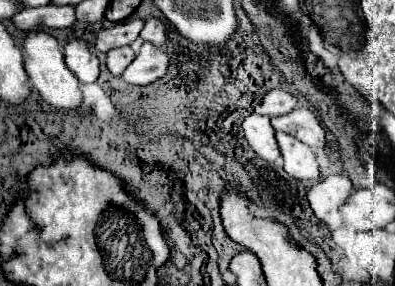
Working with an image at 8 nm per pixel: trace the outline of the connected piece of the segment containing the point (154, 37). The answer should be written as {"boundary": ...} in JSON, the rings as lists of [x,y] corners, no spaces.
{"boundary":[[[149,17],[149,19],[145,21],[145,27],[143,27],[143,31],[141,31],[139,37],[141,37],[143,41],[153,43],[155,47],[163,47],[165,41],[167,41],[165,27],[163,27],[163,23],[161,23],[159,19],[155,19],[155,17]]]}

